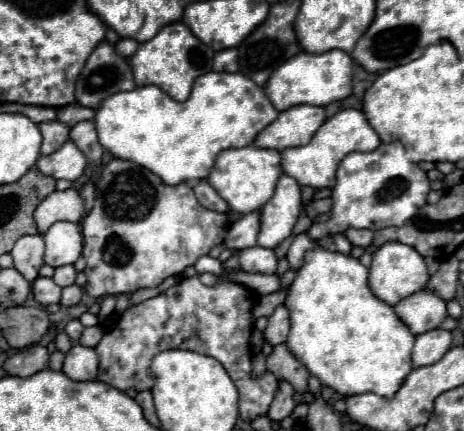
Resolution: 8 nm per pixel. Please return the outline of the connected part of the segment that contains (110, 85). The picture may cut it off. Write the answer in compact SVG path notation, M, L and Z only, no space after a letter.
M102 41L86 61L76 83L76 101L84 107L98 109L100 103L120 91L132 91L134 77L126 59L116 55L112 43Z

